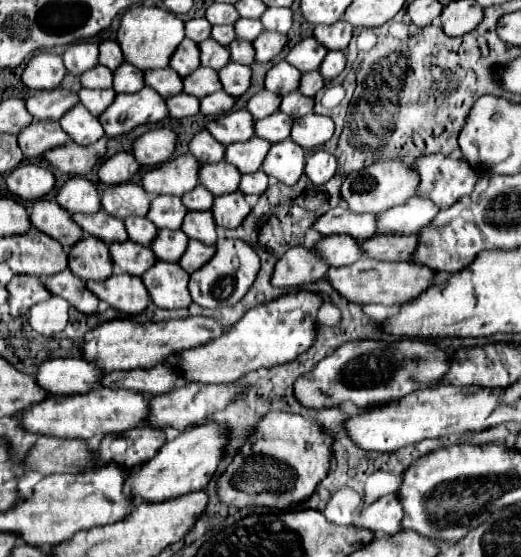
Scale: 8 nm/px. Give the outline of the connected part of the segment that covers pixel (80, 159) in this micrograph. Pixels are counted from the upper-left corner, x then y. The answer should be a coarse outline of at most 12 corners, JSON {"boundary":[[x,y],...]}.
{"boundary":[[107,137],[65,143],[43,159],[67,175],[87,175],[105,155]]}

